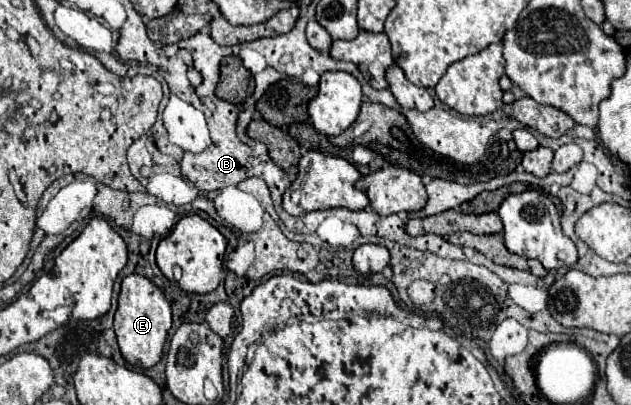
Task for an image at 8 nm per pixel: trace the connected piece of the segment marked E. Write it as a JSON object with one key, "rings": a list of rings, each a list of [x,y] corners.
{"rings":[[[126,275],[122,279],[120,301],[114,315],[114,331],[122,357],[130,365],[148,369],[162,359],[164,343],[172,327],[172,311],[164,293],[142,275]]]}

